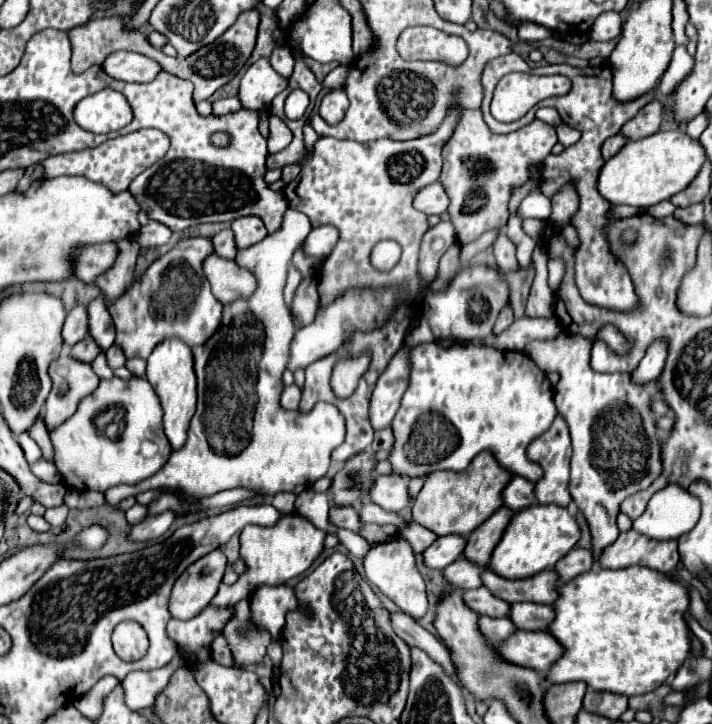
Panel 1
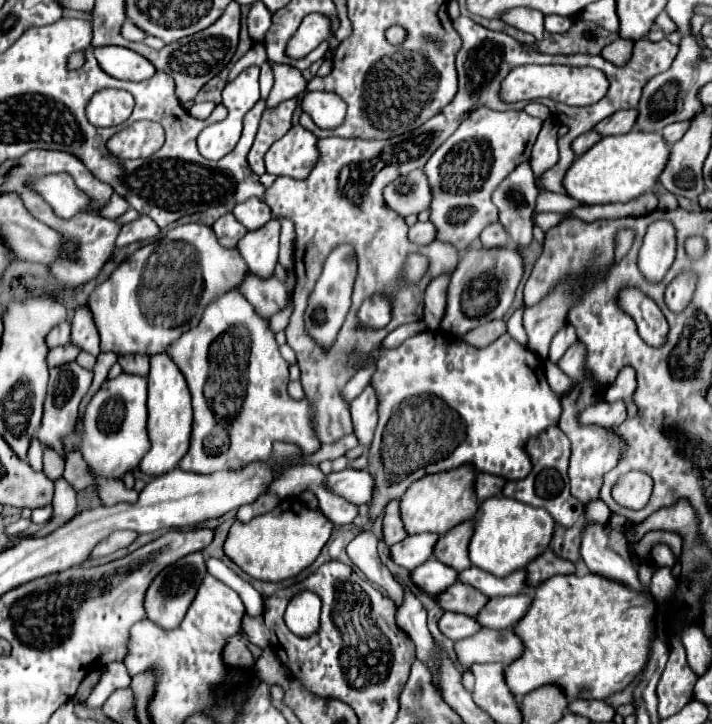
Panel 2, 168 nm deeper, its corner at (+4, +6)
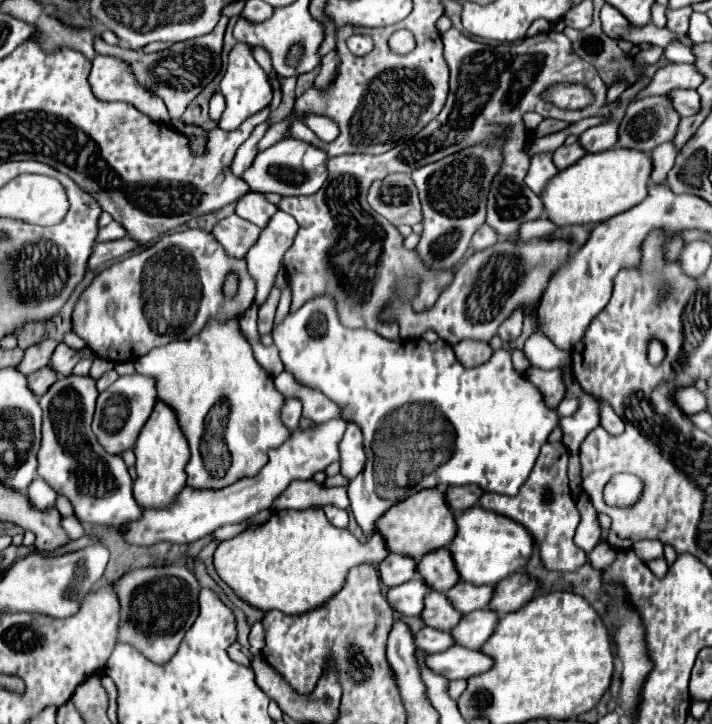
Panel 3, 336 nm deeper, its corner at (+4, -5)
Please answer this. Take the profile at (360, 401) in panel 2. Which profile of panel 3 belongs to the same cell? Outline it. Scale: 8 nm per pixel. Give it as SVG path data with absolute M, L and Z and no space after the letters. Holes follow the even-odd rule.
M353 422L347 424L345 436L339 442L339 454L341 454L341 474L347 480L353 480L365 464L365 452L363 452L363 434L359 430L359 426L355 426Z

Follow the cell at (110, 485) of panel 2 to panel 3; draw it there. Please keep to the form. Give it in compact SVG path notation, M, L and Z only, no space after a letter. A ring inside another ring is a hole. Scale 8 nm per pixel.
M61 376L41 398L39 404L43 408L43 438L41 438L41 448L39 448L39 470L37 476L45 480L59 496L65 496L75 510L75 518L79 522L89 522L97 526L109 526L115 532L123 534L127 524L139 520L141 510L139 504L133 498L131 492L131 476L127 472L127 466L121 456L111 456L103 450L103 446L97 442L91 422L93 422L93 412L95 412L95 400L97 400L97 388L95 380L91 376Z

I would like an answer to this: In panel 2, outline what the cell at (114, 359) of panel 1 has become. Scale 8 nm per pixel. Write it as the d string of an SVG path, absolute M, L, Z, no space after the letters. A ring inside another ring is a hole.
M99 353L99 357L97 357L97 365L95 365L95 369L93 369L93 373L95 373L95 381L93 381L93 385L91 385L91 389L89 389L89 397L101 387L101 383L107 379L107 373L109 373L109 369L111 369L111 365L117 361L117 355L115 353Z

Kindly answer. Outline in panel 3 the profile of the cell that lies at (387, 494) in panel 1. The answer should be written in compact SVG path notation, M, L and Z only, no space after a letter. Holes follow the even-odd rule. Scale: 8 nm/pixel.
M295 480L287 492L279 494L279 500L271 506L273 510L283 510L283 508L295 508L295 510L305 510L311 506L325 506L325 504L335 504L337 508L349 508L349 498L347 498L347 488L323 488L321 484L313 480Z

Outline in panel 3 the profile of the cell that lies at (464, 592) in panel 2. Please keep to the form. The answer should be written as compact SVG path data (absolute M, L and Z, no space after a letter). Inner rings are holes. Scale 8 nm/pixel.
M427 592L427 600L423 602L425 606L421 620L425 622L425 626L449 632L461 620L461 612L457 612L441 592Z

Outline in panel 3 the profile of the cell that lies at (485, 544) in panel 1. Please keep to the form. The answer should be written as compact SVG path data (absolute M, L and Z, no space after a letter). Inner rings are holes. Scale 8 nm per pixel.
M439 548L425 554L417 562L417 572L423 576L423 580L427 580L429 588L437 592L447 592L449 588L453 588L455 582L459 582L455 564L447 548Z

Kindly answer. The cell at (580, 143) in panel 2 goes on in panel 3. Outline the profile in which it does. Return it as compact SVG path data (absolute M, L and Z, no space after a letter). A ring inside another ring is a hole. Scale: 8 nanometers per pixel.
M575 142L571 146L559 146L555 152L553 152L553 164L559 168L559 170L565 170L569 168L571 164L575 164L581 156L585 154L585 150Z

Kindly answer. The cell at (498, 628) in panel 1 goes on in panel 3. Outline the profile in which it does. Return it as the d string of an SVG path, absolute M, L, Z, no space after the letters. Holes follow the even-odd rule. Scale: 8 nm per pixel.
M423 626L417 634L413 634L415 646L423 654L433 654L433 652L443 652L453 646L453 638L449 632L441 632L429 626Z

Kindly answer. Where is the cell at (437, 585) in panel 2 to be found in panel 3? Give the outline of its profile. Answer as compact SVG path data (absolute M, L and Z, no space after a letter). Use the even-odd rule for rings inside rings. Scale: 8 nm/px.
M415 576L413 580L401 586L389 588L387 602L401 616L419 616L419 612L423 610L423 598L427 592L429 592L429 586L419 576Z

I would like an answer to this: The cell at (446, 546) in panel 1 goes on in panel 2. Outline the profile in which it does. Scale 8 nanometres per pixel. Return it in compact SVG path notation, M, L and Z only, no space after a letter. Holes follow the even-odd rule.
M437 533L411 535L405 541L391 547L393 561L399 567L405 567L405 569L413 571L417 565L423 565L427 559L431 559L431 553L435 549L435 541L439 541Z

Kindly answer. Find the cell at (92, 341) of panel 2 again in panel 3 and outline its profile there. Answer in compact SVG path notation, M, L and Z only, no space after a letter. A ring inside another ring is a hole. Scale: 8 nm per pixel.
M57 344L55 352L53 352L53 356L51 356L49 366L55 370L57 376L67 376L67 374L71 374L73 366L75 366L81 358L91 358L91 360L93 360L95 356L93 356L91 350L75 352L75 350L71 350L69 346L65 346L65 344Z

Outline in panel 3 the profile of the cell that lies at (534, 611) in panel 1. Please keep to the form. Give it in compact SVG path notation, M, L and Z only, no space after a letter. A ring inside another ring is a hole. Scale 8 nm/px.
M489 608L463 614L463 620L459 620L455 628L451 628L451 636L455 636L455 644L469 650L479 650L481 644L495 630L497 620L499 620L499 614Z

